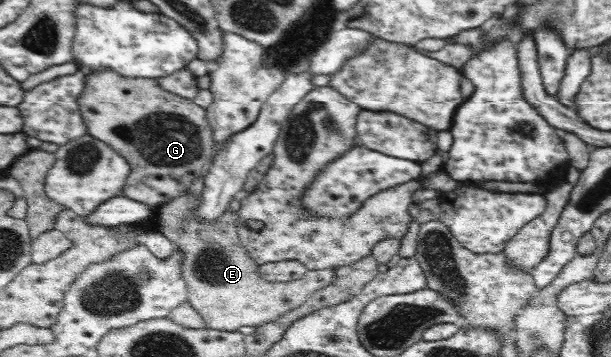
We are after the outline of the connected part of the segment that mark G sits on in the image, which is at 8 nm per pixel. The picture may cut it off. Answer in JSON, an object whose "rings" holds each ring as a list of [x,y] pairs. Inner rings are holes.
{"rings":[[[107,68],[90,71],[85,76],[84,94],[78,103],[88,135],[110,145],[130,164],[131,172],[123,187],[124,194],[120,196],[132,198],[150,208],[160,208],[186,192],[192,182],[203,176],[210,158],[215,155],[215,139],[206,111],[192,100],[164,90],[156,78],[124,78]]]}

